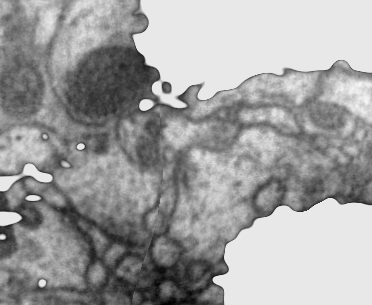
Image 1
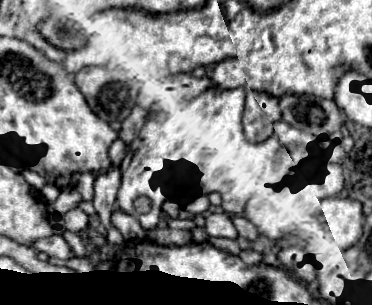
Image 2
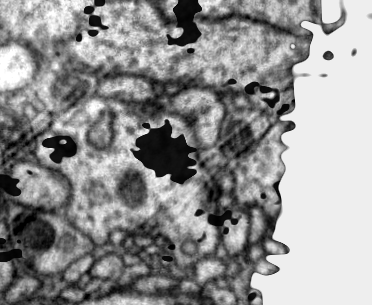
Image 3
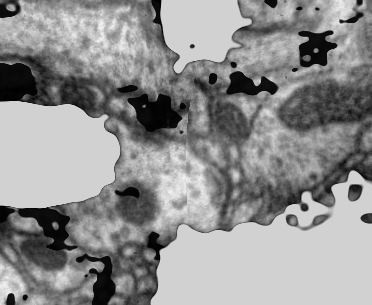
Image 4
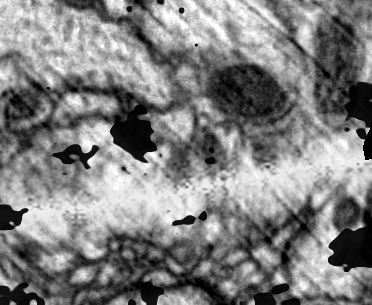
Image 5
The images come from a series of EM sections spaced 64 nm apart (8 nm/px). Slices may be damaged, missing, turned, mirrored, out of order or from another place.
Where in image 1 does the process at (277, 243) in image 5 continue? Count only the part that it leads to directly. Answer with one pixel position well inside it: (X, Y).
(99, 241)

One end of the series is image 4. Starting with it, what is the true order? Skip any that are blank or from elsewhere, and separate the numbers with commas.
4, 3, 2, 5, 1

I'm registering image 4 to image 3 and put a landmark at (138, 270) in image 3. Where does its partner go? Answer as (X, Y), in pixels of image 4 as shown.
(147, 284)

